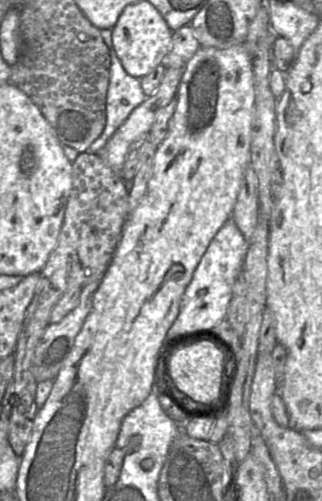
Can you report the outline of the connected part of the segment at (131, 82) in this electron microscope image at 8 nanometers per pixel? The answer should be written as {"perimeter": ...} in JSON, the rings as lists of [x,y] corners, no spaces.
{"perimeter":[[[102,29],[100,34],[107,45],[111,57],[110,79],[106,97],[106,124],[101,135],[90,145],[88,152],[100,153],[115,131],[122,125],[131,112],[146,98],[140,79],[130,76],[122,67],[112,43],[112,30]]]}

